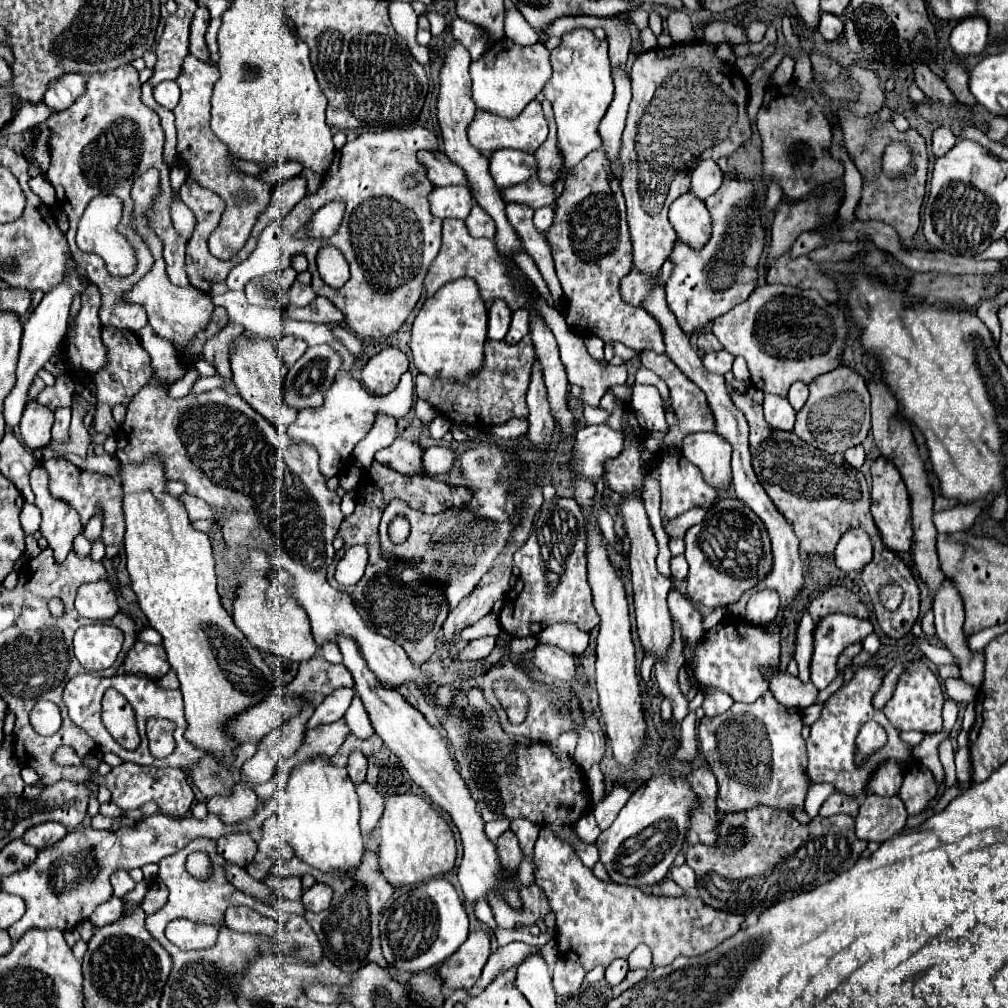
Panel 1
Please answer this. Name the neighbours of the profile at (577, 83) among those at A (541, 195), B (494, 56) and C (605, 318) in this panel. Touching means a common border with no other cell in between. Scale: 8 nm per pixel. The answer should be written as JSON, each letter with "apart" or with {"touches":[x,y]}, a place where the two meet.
{"A":{"touches":[553,192]},"B":{"touches":[552,70]},"C":{"touches":[574,168]}}

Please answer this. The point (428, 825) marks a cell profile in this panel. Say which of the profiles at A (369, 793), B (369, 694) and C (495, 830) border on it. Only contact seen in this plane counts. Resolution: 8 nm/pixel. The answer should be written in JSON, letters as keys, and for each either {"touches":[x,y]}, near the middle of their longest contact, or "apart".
{"A":{"touches":[382,812]},"B":{"touches":[431,802]},"C":"apart"}

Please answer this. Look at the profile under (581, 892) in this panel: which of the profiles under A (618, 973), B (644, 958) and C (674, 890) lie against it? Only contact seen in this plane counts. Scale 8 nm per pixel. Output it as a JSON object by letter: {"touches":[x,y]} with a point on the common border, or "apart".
{"A":{"touches":[614,960]},"B":{"touches":[650,951]},"C":{"touches":[665,895]}}

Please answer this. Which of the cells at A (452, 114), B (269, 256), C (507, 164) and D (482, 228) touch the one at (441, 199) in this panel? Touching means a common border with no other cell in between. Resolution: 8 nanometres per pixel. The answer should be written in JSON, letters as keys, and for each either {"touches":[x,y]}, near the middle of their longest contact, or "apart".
{"A":{"touches":[471,193]},"B":{"touches":[429,206]},"C":"apart","D":{"touches":[470,212]}}

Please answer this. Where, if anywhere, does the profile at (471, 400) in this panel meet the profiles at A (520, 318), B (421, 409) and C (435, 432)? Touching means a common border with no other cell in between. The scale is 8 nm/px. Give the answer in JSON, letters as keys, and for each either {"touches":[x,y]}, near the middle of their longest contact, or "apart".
{"A":{"touches":[517,341]},"B":{"touches":[430,403]},"C":{"touches":[446,418]}}

